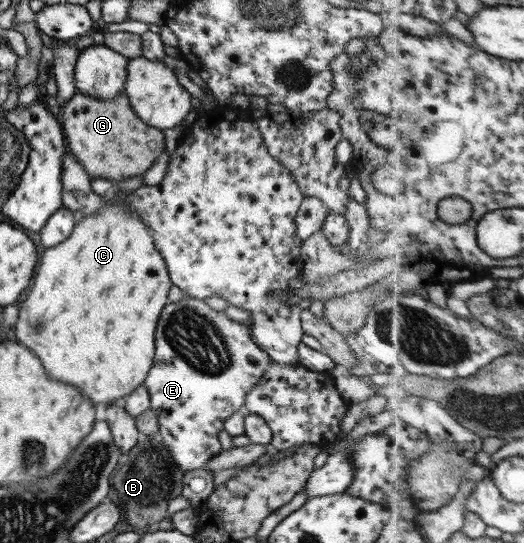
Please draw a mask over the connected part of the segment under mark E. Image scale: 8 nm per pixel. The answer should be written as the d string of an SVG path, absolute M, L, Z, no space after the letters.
M184 296L176 302L167 302L157 319L154 336L154 356L151 368L142 383L149 394L149 409L157 416L157 437L169 450L181 472L201 468L209 458L221 452L217 432L225 418L242 411L243 400L269 368L269 355L251 340L245 322L235 322L223 311L207 306L204 299Z

